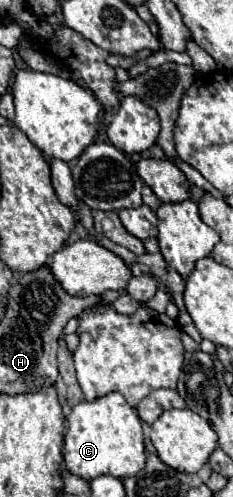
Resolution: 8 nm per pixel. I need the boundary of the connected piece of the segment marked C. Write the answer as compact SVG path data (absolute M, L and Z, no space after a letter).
M110 392L92 402L84 400L76 404L66 418L68 428L64 434L64 464L66 468L84 480L108 474L118 480L136 476L146 464L142 420L136 408L132 408L120 392Z

